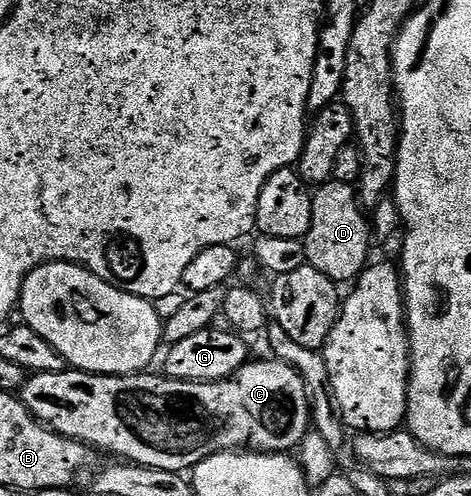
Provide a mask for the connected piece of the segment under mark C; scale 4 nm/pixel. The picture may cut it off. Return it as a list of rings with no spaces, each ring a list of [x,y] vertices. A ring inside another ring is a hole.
[[[266,357],[256,363],[244,363],[226,379],[196,383],[186,379],[171,379],[164,374],[92,375],[86,371],[66,369],[57,372],[30,374],[21,386],[19,398],[23,406],[44,427],[50,427],[68,439],[74,439],[110,451],[118,460],[138,467],[188,472],[212,455],[224,451],[248,449],[262,453],[289,453],[300,448],[303,437],[311,430],[309,394],[303,377],[291,365]]]

